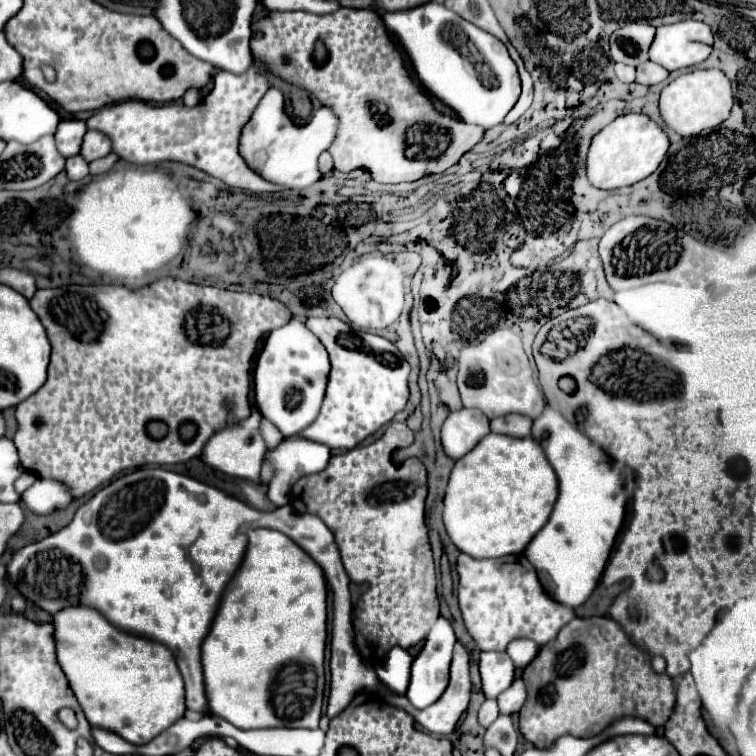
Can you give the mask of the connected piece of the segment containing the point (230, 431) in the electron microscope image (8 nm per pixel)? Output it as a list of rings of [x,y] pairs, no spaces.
[[[257,408],[251,410],[251,416],[243,422],[239,422],[237,426],[229,426],[219,430],[215,436],[211,436],[211,440],[207,442],[205,450],[203,450],[203,462],[209,464],[215,470],[221,470],[229,476],[237,476],[237,478],[249,478],[253,482],[261,482],[261,458],[265,454],[265,442],[259,434],[259,420],[261,420],[261,412]]]

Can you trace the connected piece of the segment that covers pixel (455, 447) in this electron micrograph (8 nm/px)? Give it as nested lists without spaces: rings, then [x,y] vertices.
[[[461,408],[447,416],[441,428],[441,444],[445,454],[457,460],[489,432],[489,420],[481,410]]]

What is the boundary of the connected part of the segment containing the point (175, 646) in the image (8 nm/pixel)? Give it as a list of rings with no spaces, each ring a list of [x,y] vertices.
[[[139,468],[101,488],[75,512],[69,526],[17,550],[7,564],[7,576],[13,584],[21,584],[21,574],[37,552],[59,548],[65,558],[79,562],[83,568],[83,606],[93,606],[93,610],[101,612],[115,628],[127,634],[167,646],[179,660],[177,666],[185,680],[187,708],[205,710],[207,700],[199,648],[209,632],[223,588],[243,560],[247,532],[255,528],[273,528],[287,534],[315,558],[329,580],[333,590],[333,630],[327,716],[335,718],[359,692],[377,692],[379,678],[355,648],[349,578],[333,542],[333,532],[317,516],[291,514],[289,506],[261,512],[189,476],[163,468]]]

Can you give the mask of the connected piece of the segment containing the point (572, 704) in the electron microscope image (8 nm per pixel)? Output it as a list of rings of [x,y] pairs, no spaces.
[[[607,616],[573,618],[569,626],[561,628],[561,634],[553,642],[541,646],[537,658],[523,670],[523,682],[527,688],[525,706],[519,710],[519,730],[525,740],[537,748],[549,748],[561,736],[591,738],[605,726],[621,716],[639,716],[653,726],[663,726],[675,706],[675,682],[667,674],[657,674],[651,668],[651,658],[639,650],[625,632]]]

